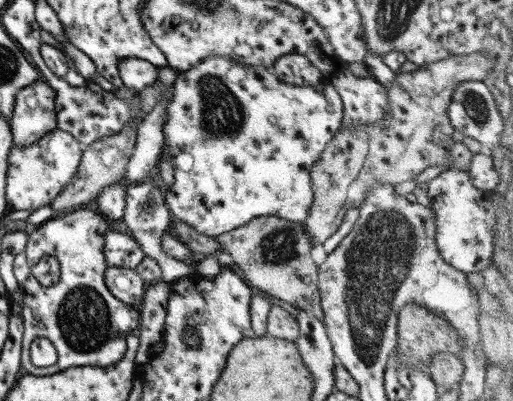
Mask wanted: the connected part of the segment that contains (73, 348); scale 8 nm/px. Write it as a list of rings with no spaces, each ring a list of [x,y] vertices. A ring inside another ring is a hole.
[[[79,208],[63,217],[52,218],[42,222],[37,227],[31,227],[27,231],[26,245],[24,248],[25,257],[29,267],[36,265],[43,255],[53,255],[59,265],[59,280],[56,283],[45,287],[41,285],[31,274],[19,285],[22,292],[22,337],[20,365],[26,373],[32,375],[50,375],[67,367],[91,366],[115,364],[124,356],[126,350],[125,337],[130,333],[135,333],[139,327],[139,312],[136,306],[126,305],[118,301],[108,291],[104,283],[104,270],[108,267],[106,259],[102,255],[102,244],[104,244],[104,234],[108,231],[100,214]],[[34,337],[44,337],[54,346],[57,358],[48,367],[36,367],[29,360],[29,345]]]

